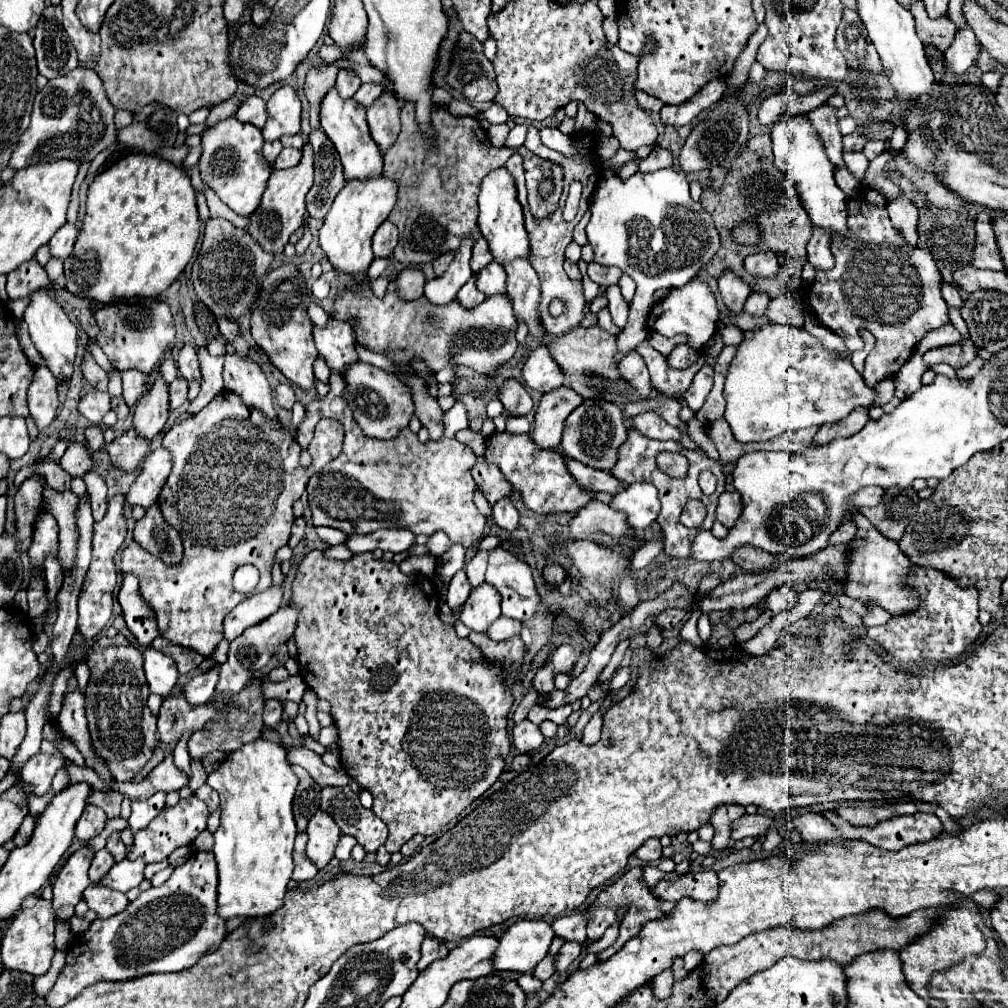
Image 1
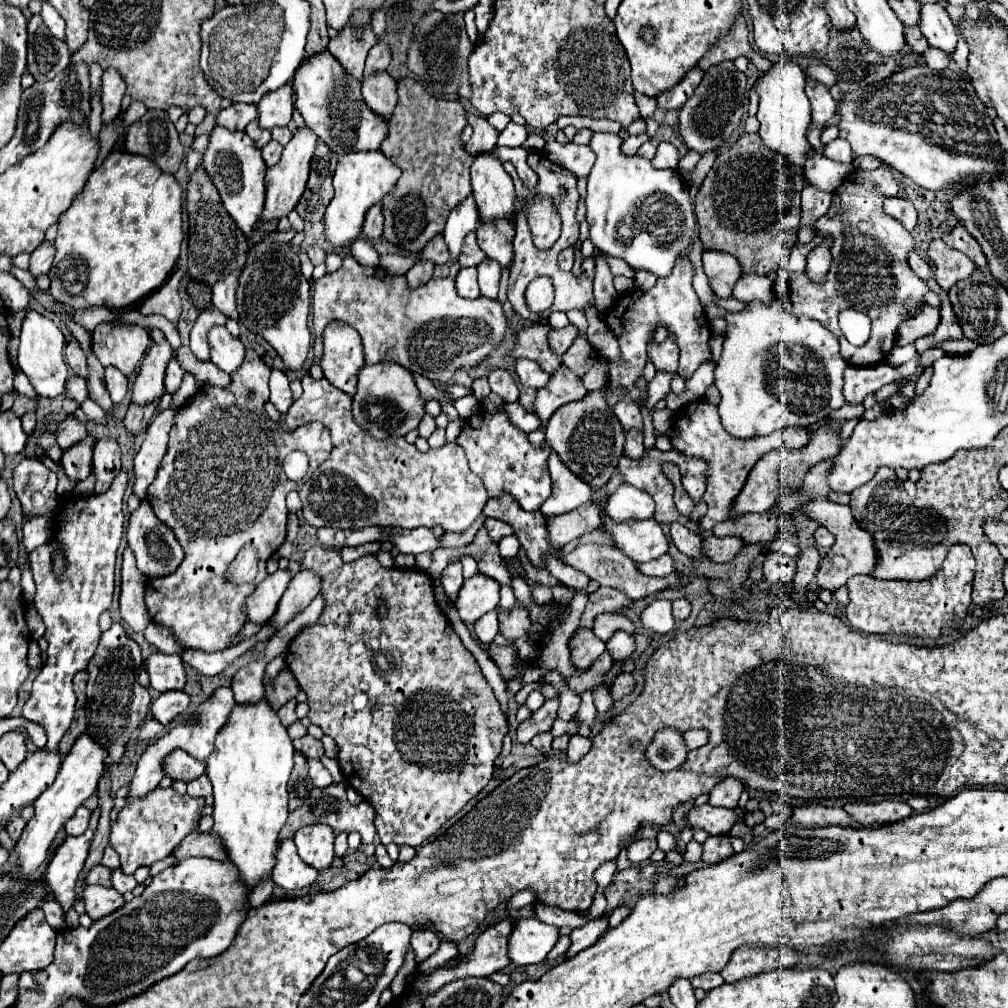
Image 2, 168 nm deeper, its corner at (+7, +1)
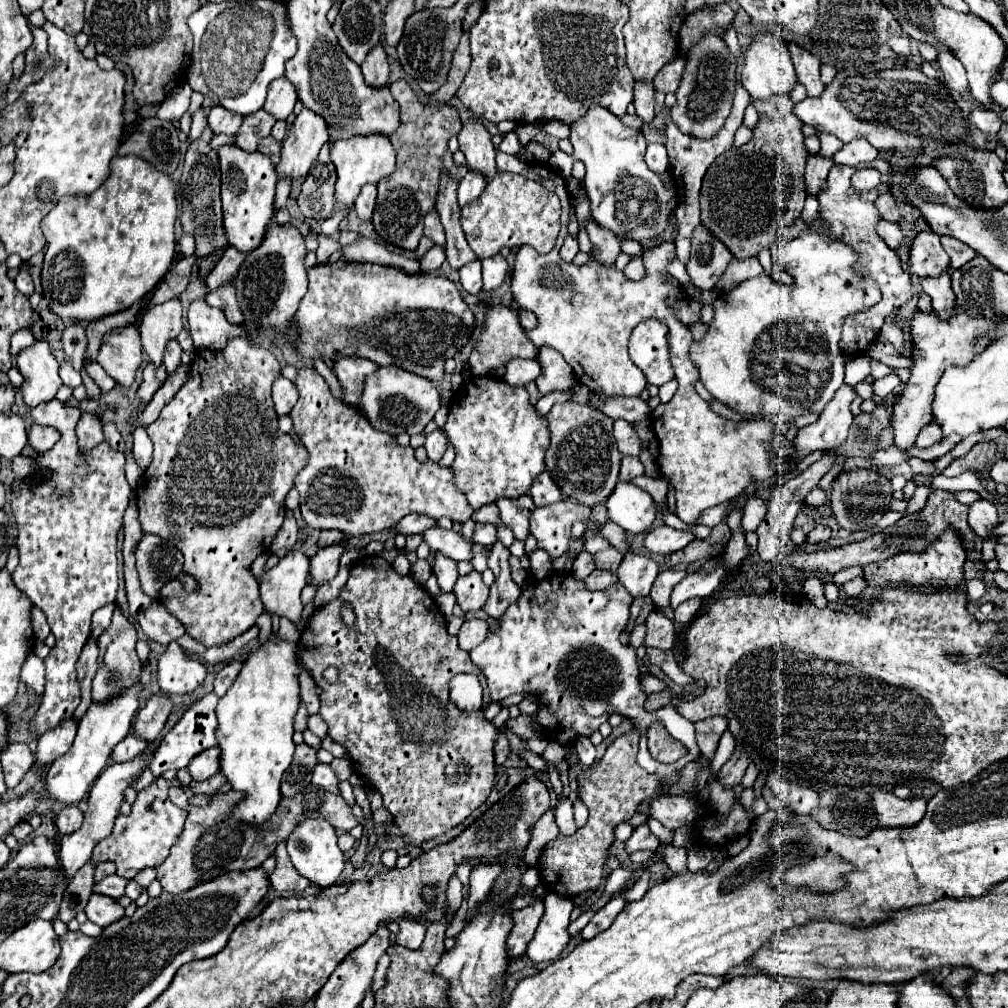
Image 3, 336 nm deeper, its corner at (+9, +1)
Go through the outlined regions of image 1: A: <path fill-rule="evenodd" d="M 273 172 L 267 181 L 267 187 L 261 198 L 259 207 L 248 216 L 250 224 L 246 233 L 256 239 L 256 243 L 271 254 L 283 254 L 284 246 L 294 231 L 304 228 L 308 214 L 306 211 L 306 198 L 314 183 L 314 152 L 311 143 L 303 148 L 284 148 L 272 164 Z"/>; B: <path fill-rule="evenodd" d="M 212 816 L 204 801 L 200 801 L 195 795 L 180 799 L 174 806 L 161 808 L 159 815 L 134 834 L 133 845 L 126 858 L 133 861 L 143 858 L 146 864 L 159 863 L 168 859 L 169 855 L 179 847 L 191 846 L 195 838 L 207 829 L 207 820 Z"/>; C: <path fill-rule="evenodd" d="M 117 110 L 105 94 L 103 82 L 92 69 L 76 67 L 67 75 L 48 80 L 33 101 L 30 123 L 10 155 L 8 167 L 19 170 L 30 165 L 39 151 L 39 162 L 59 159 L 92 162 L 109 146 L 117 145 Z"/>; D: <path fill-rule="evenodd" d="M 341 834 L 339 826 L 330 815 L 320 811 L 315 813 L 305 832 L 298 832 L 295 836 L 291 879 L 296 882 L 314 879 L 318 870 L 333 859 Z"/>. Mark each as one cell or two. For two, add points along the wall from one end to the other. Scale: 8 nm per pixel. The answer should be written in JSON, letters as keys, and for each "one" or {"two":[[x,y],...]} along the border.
{"A":{"two":[[300,150],[299,159],[294,166],[274,170]]},"B":"one","C":"one","D":{"two":[[306,832],[307,839],[304,852],[318,869]]}}

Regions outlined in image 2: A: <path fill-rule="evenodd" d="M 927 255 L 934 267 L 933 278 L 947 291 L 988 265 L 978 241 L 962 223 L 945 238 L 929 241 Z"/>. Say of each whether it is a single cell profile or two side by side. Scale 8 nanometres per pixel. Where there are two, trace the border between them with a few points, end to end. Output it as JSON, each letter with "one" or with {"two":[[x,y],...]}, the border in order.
{"A":{"two":[[940,239],[949,247],[961,251],[978,268]]}}

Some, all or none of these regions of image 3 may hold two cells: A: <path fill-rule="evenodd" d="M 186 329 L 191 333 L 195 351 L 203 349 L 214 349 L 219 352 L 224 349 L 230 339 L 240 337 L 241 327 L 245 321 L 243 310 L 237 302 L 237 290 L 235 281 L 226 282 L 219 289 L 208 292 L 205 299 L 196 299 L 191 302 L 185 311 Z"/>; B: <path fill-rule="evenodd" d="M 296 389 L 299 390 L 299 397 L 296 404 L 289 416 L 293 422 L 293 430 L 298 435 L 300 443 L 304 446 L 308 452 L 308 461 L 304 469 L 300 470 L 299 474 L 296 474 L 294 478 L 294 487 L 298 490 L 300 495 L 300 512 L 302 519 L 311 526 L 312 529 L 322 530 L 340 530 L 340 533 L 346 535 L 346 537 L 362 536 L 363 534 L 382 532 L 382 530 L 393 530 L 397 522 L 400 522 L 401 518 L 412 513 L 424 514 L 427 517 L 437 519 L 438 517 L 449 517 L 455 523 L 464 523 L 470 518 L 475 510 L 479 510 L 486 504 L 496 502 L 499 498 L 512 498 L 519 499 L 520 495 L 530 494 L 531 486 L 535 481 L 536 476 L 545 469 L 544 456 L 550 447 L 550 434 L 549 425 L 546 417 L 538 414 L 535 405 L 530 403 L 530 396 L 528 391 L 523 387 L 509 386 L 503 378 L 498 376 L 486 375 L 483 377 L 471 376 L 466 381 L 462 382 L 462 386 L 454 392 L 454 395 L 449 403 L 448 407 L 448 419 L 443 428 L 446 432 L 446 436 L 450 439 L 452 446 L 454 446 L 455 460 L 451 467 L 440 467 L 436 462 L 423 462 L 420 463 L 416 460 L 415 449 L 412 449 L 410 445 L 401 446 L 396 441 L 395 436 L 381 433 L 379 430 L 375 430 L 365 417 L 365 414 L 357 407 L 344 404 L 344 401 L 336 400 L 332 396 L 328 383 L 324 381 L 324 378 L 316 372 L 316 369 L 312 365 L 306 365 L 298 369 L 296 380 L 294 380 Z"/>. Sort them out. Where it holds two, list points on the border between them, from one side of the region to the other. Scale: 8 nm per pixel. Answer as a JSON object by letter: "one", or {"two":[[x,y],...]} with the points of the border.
{"A":{"two":[[204,300],[212,306],[217,306],[233,324],[240,325]]},"B":{"two":[[451,467],[454,485],[464,495],[474,510]]}}

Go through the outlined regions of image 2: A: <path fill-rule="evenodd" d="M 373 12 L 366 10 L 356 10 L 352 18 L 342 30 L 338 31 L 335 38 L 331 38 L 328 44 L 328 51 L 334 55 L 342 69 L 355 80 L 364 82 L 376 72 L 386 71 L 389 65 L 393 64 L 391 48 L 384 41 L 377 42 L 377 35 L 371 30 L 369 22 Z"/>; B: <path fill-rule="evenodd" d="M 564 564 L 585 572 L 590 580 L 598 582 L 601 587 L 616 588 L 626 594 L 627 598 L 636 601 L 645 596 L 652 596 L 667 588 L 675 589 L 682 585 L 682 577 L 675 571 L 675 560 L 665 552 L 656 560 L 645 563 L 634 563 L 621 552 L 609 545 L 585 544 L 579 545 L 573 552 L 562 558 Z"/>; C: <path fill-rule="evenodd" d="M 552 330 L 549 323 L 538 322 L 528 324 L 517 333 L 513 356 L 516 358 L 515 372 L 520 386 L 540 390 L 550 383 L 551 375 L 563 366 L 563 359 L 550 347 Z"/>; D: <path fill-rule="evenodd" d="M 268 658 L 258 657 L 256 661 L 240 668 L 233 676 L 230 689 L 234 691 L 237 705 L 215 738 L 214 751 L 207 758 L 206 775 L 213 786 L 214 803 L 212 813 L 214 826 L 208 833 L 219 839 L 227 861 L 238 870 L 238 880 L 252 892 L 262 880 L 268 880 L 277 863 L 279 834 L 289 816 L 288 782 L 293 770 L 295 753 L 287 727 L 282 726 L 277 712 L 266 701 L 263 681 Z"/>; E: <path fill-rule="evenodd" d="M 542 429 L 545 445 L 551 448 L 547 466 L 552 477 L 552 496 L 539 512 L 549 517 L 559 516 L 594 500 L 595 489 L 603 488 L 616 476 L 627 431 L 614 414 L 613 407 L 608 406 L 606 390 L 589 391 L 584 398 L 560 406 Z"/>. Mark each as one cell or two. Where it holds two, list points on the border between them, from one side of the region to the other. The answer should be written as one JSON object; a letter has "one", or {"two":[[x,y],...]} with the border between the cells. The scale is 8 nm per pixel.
{"A":{"two":[[377,42],[367,53],[361,80]]},"B":{"two":[[636,563],[635,566],[643,574],[646,573],[651,576],[664,576],[675,571]]},"C":{"two":[[516,359],[520,357],[533,359],[550,375]]},"D":{"two":[[265,700],[261,699],[252,704],[237,704]]},"E":{"two":[[551,451],[572,470],[594,489]]}}

